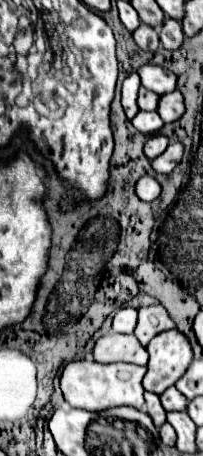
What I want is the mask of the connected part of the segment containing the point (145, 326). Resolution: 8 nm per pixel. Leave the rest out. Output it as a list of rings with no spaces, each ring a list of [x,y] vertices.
[[[156,304],[156,306],[142,306],[138,308],[138,324],[134,330],[134,336],[138,338],[138,342],[142,346],[148,346],[148,342],[164,330],[174,328],[172,318],[168,316],[168,312],[164,310],[164,306]]]

